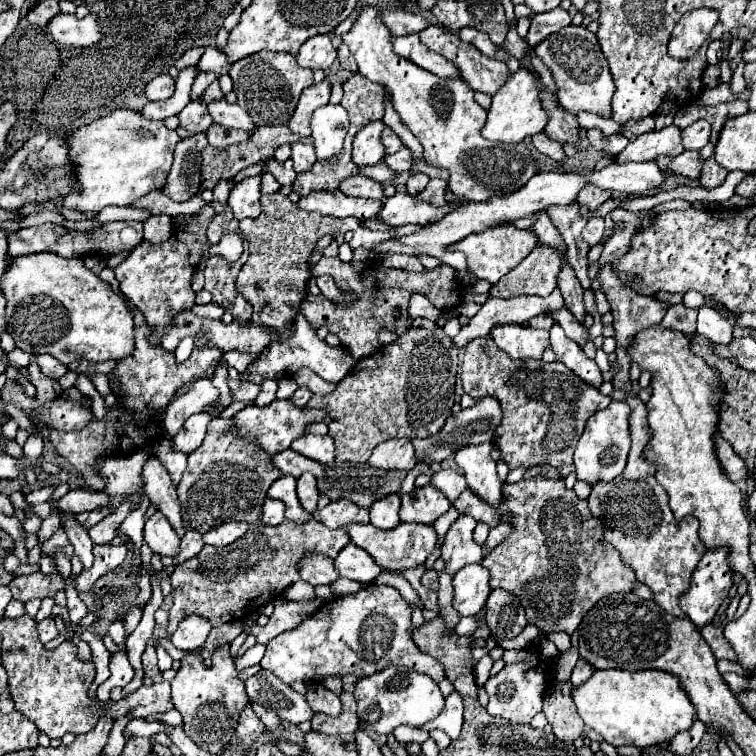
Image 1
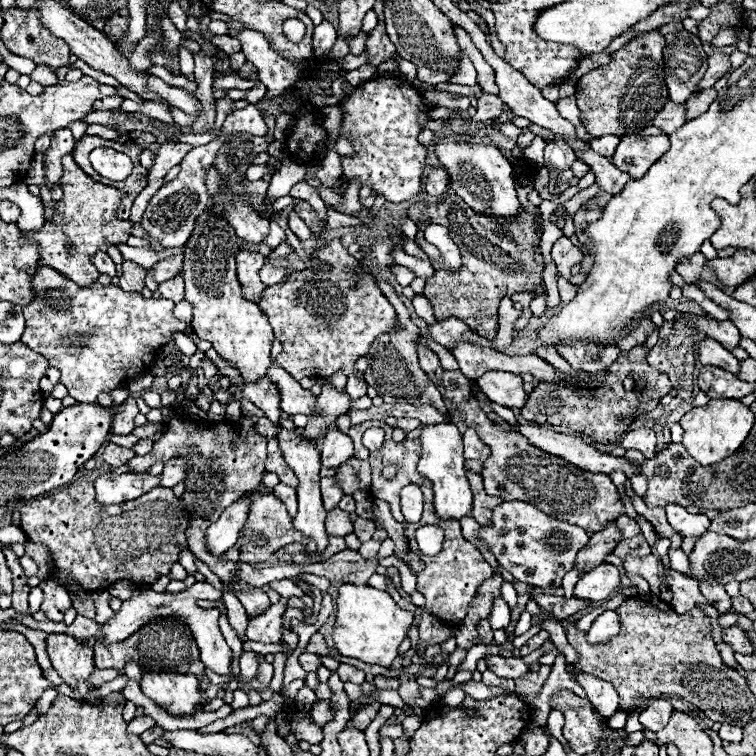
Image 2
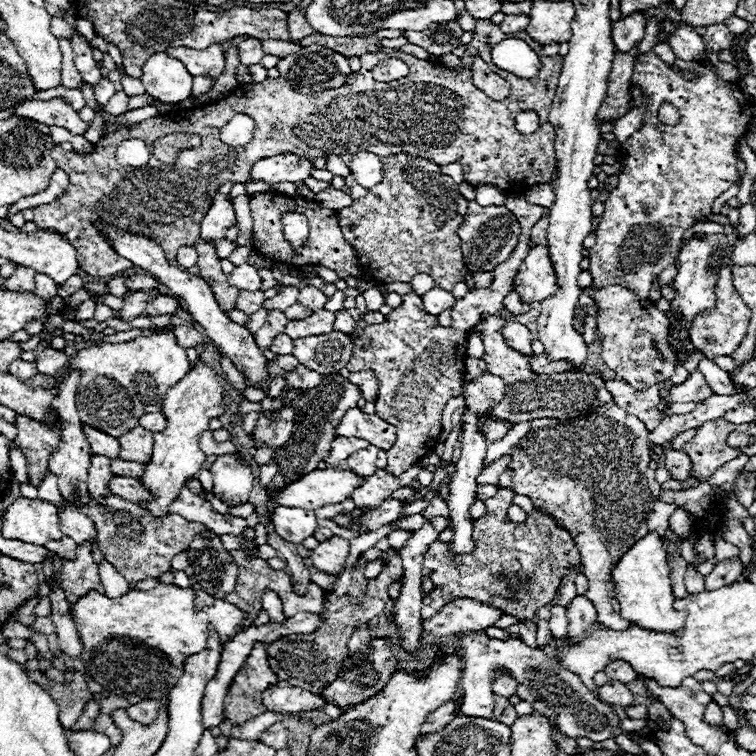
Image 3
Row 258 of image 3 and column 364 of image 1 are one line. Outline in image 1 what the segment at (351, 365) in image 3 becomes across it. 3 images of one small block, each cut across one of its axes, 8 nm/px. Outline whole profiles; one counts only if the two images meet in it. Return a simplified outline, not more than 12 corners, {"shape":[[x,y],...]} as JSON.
{"shape":[[330,502],[320,512],[328,528],[368,524],[368,510],[354,502]]}

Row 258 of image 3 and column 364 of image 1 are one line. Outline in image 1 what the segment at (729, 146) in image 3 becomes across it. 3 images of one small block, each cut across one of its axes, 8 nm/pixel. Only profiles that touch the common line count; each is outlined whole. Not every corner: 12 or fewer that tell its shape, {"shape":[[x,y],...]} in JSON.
{"shape":[[392,586],[328,600],[268,642],[286,684],[388,666],[440,684]]}

